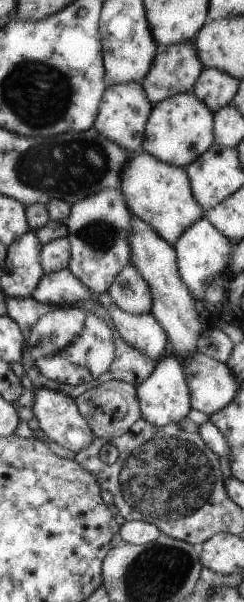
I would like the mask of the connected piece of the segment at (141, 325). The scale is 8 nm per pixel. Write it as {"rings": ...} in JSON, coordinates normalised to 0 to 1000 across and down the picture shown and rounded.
{"rings":[[[443,483],[402,488],[398,498],[443,517],[459,542],[512,570],[611,591],[635,603],[660,596],[689,560],[619,520],[533,522],[488,513]]]}

